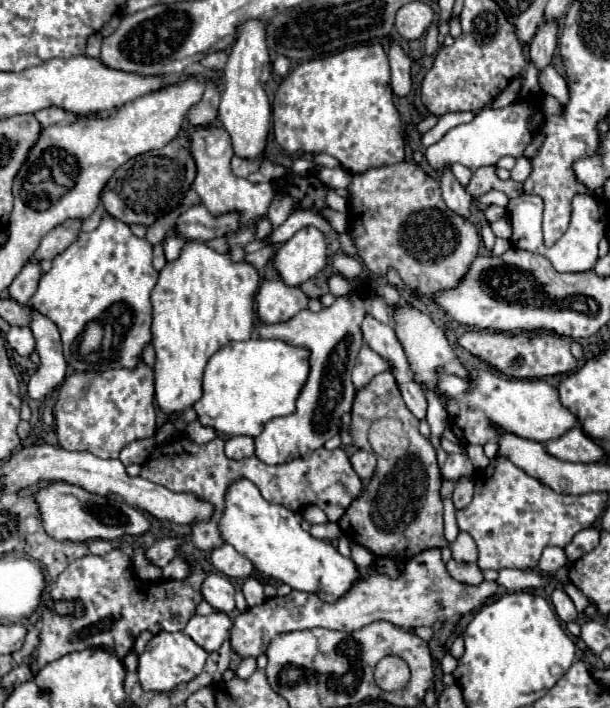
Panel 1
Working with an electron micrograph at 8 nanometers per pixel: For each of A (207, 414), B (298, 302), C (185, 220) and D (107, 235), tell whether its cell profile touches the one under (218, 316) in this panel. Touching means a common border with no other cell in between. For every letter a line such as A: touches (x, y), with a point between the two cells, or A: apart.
A: touches (208, 362)
B: touches (254, 298)
C: touches (196, 240)
D: touches (151, 306)

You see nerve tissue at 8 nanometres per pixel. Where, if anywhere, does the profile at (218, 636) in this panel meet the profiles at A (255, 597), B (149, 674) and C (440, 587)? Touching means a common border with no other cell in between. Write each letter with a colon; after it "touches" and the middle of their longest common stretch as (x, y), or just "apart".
A: apart
B: touches (195, 642)
C: touches (231, 627)

